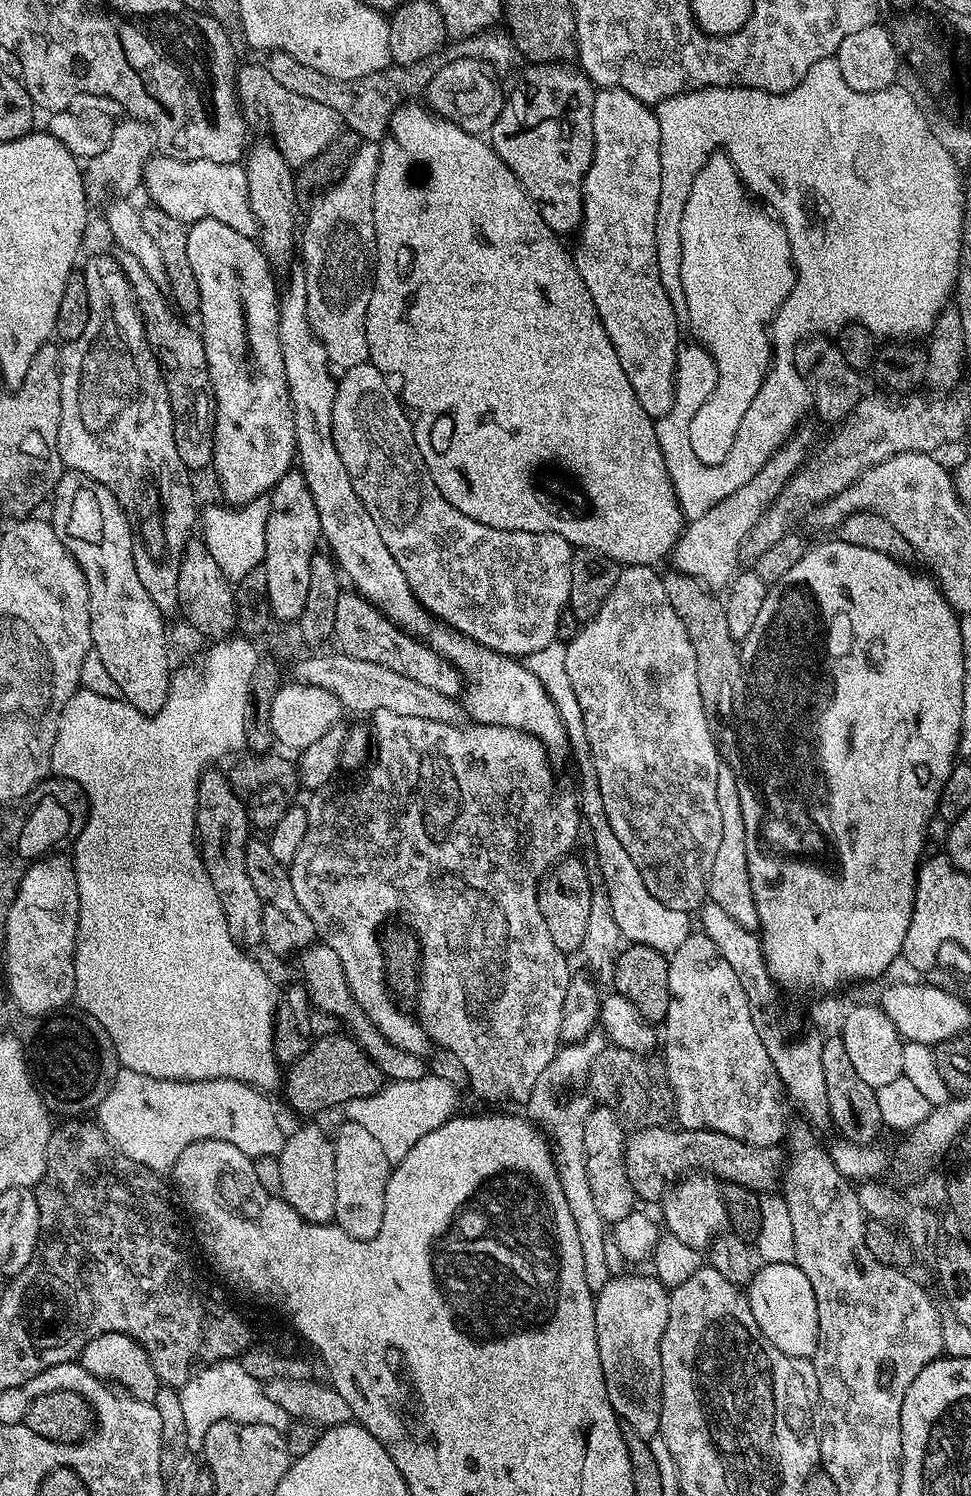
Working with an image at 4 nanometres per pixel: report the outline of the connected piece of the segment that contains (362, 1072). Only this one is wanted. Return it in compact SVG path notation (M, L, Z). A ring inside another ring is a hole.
M329 1034L313 1039L307 1050L292 1061L287 1069L282 1092L288 1095L288 1104L294 1111L308 1116L323 1108L339 1109L354 1098L373 1096L384 1087L386 1078L378 1070L376 1063L349 1035L340 1035Z

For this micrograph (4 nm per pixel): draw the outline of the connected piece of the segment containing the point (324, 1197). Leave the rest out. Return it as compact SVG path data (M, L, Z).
M308 1124L284 1141L279 1154L282 1166L282 1190L280 1196L311 1224L330 1224L335 1221L334 1210L334 1146L333 1137L328 1136L316 1124Z

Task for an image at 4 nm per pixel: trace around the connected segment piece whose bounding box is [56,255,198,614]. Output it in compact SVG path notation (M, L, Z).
M92 256L85 264L82 264L82 271L86 278L86 290L90 294L90 322L86 322L86 330L73 340L67 341L60 348L60 381L62 382L62 418L58 426L58 454L62 458L65 469L73 472L81 472L94 482L102 482L110 494L121 506L124 507L126 518L132 527L134 537L134 570L138 570L138 578L142 581L142 586L146 586L146 594L150 594L150 602L158 606L158 610L165 614L175 613L180 607L178 602L178 566L182 566L182 554L186 542L193 539L192 527L198 524L198 508L196 512L196 492L192 489L190 469L184 465L182 458L178 458L178 446L174 446L174 422L172 421L172 411L170 410L170 398L166 390L164 374L160 370L160 363L156 360L156 355L152 352L152 347L148 344L148 339L144 333L144 323L140 317L140 312L136 308L136 300L132 296L130 286L120 269L120 261L113 256Z

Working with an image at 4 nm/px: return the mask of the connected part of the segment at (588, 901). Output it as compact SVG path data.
M576 854L565 856L544 873L536 888L536 897L542 922L546 922L546 930L550 930L550 939L554 946L558 946L558 950L565 954L579 953L584 946L586 926L590 926L590 910L594 899L587 866Z

